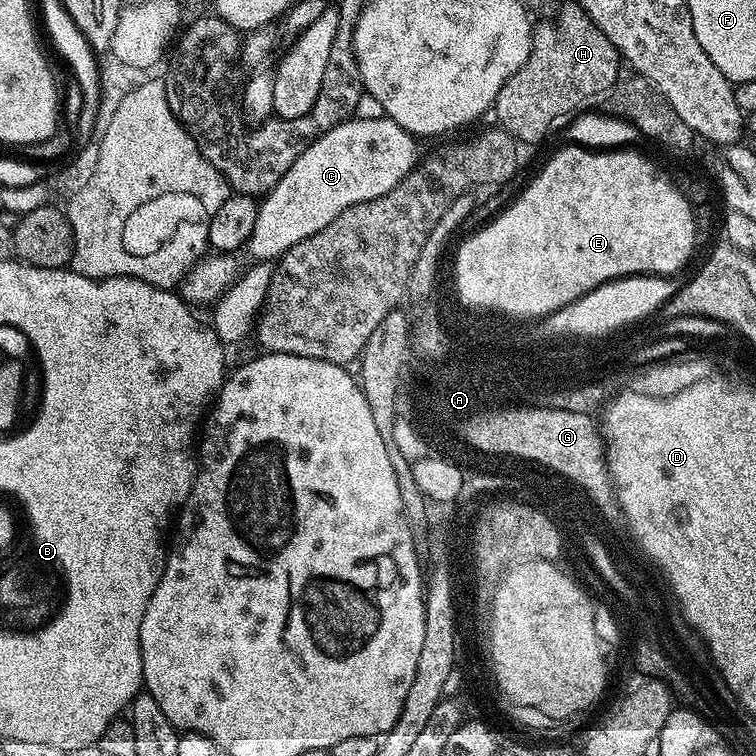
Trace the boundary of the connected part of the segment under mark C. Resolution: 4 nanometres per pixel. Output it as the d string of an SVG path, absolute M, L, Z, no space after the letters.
M384 115L380 118L349 118L343 120L338 126L329 128L322 132L320 137L311 144L302 154L299 164L292 168L288 176L282 178L274 190L259 201L258 218L254 218L254 230L250 234L246 245L256 262L272 262L284 255L290 246L318 234L325 226L330 226L342 210L354 206L358 202L366 202L394 190L402 178L412 173L418 161L421 159L422 151L418 145L417 137L403 129L398 122Z

